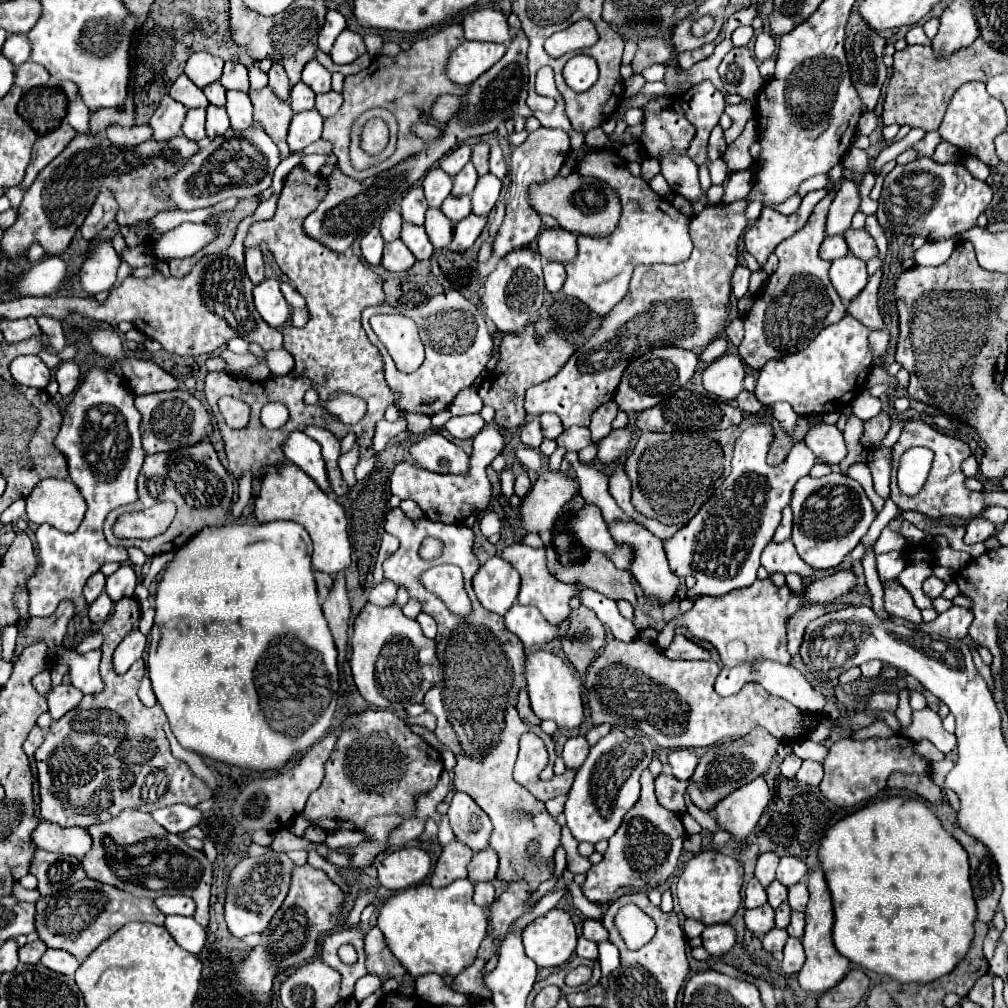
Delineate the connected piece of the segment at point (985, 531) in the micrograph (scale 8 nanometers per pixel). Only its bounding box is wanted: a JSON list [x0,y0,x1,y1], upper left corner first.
[964,517,994,545]

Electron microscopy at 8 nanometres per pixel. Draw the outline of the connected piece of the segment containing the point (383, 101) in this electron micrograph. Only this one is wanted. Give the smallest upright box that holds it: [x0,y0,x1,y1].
[322,25,466,181]

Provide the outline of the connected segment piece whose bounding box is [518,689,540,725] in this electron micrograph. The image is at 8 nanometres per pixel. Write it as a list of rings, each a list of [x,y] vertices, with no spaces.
[[[526,689],[520,691],[520,697],[518,697],[518,713],[522,717],[524,723],[530,723],[530,725],[540,725],[540,719],[534,715],[532,707],[530,707],[530,701],[528,701],[528,693]]]

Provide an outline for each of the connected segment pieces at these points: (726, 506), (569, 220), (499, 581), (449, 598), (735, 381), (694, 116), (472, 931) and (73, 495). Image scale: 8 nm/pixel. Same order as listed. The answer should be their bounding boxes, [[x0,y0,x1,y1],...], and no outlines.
[[664,441,816,595],[528,171,620,237],[472,557,520,615],[420,565,470,617],[704,355,744,401],[680,83,724,165],[376,879,488,979],[26,479,86,533]]

